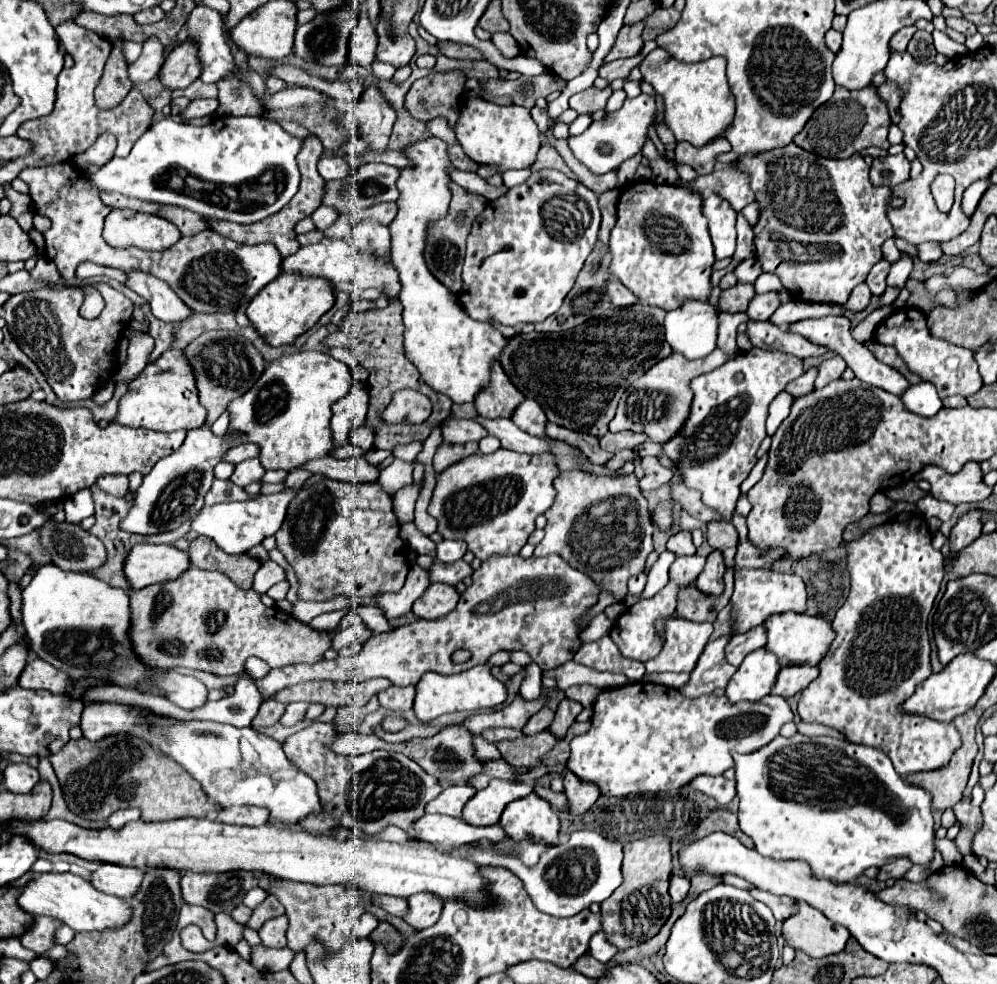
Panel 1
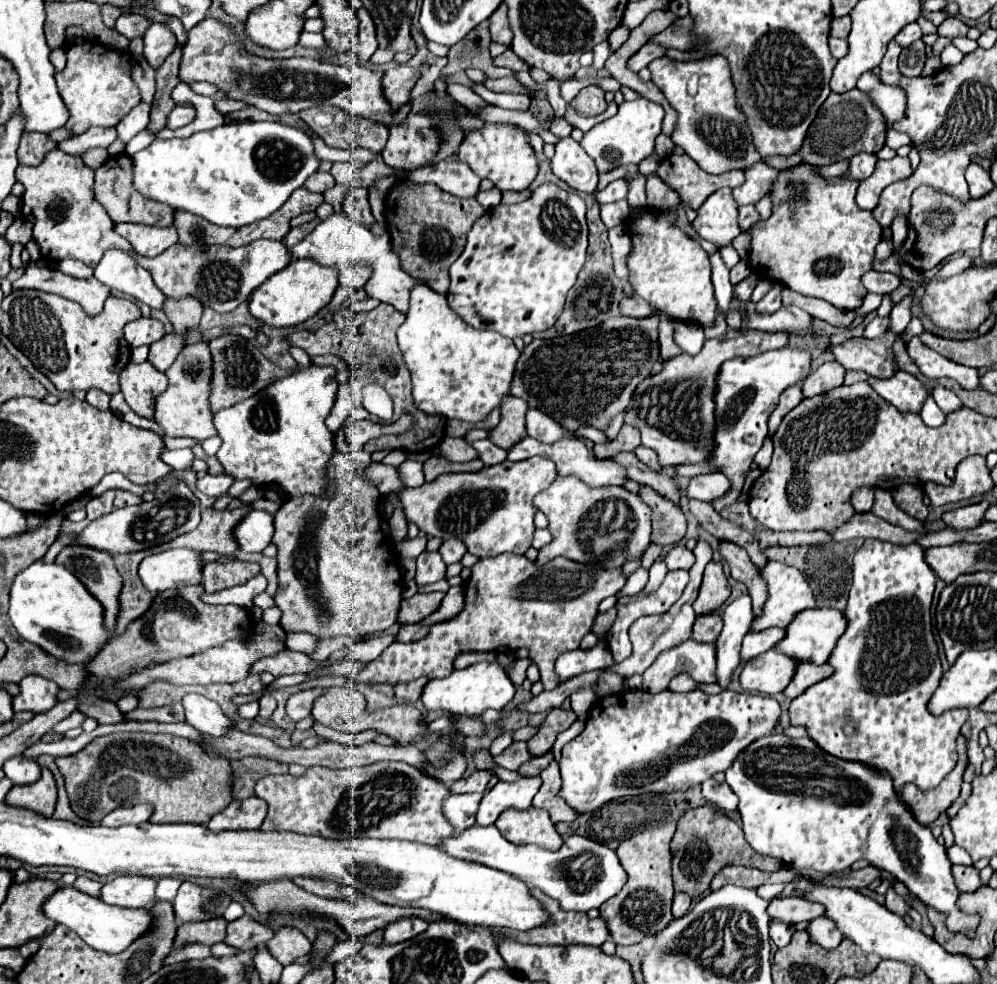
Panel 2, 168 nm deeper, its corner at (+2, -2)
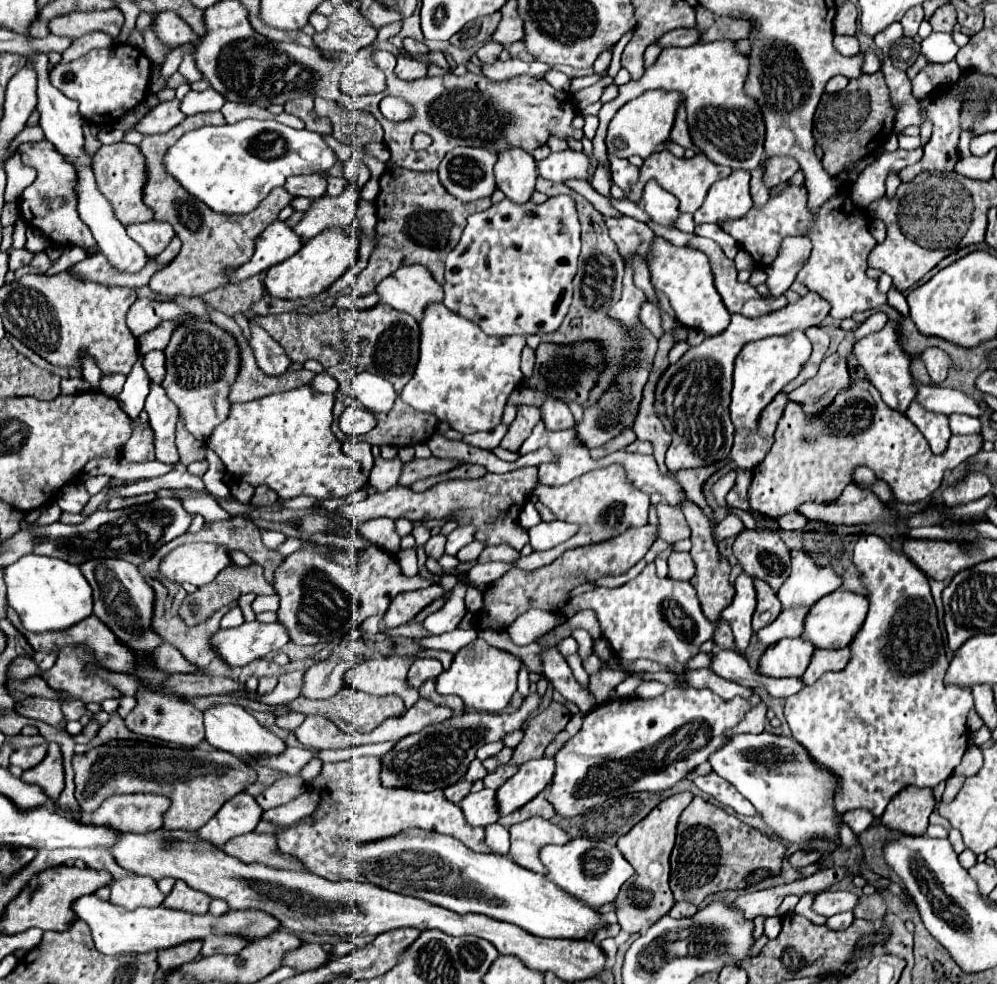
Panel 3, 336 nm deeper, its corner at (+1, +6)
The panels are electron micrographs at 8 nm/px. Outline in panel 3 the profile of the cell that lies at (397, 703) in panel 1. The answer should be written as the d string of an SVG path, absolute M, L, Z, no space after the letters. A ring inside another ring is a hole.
M421 658L421 660L415 660L411 664L407 680L409 680L411 686L419 688L425 680L437 678L441 672L443 672L443 668L441 668L441 662L439 660L435 660L435 658Z

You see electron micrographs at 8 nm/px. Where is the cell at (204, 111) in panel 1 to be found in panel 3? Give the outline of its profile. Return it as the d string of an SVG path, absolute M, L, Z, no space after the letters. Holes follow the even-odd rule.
M173 98L169 102L161 102L153 110L149 110L131 130L141 134L163 134L183 122L185 114L179 110L179 100Z

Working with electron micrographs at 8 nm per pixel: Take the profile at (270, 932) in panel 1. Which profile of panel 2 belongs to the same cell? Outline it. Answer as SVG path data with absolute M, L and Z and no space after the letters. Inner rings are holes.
M280 926L274 934L274 938L266 944L268 952L274 954L274 958L286 966L290 962L294 962L296 958L304 956L310 952L312 944L310 940L294 926Z

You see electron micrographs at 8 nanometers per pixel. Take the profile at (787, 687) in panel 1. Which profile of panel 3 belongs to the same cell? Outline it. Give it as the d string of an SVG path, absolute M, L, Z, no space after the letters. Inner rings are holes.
M845 646L845 648L839 648L839 650L815 650L813 654L813 660L807 668L807 672L801 676L801 680L805 684L813 684L815 680L819 680L825 672L839 672L847 666L851 658L851 648Z

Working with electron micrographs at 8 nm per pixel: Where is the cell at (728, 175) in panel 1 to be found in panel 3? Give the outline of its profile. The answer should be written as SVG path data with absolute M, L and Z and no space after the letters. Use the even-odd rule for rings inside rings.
M787 156L767 158L763 182L765 182L765 186L773 188L781 182L787 182L797 170L799 170L799 162L795 162L795 158L787 158Z

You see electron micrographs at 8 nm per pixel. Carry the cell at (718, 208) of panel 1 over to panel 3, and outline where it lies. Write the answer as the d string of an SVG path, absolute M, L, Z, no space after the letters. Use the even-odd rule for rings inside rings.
M733 170L727 178L715 182L709 188L703 206L695 214L695 224L717 224L729 218L745 216L753 206L749 180L751 174L747 170Z

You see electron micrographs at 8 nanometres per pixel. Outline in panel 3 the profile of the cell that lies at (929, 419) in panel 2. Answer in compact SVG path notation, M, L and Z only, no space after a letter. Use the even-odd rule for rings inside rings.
M951 414L949 424L951 424L953 434L981 434L979 418L971 418L971 416L963 416L963 414Z

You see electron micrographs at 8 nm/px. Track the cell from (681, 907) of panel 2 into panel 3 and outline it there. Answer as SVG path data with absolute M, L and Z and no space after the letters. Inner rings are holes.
M677 902L673 908L671 908L671 912L669 912L669 916L671 918L687 918L687 916L693 916L693 914L697 914L697 906L693 906L693 904L689 904L689 902Z

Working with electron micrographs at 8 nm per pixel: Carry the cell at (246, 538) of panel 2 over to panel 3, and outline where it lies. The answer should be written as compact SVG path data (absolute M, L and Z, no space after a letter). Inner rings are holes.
M263 530L263 544L265 544L269 550L277 550L285 540L287 540L287 536L281 534L281 532Z

